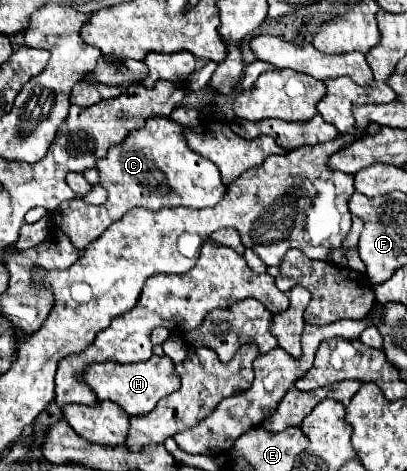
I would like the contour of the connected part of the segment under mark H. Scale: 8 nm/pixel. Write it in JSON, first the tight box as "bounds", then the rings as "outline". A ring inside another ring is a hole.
{"bounds":[83,356,181,416],"outline":[[[151,356],[149,360],[135,364],[91,364],[83,372],[83,378],[95,390],[99,400],[111,400],[119,404],[129,416],[141,416],[151,412],[163,396],[175,392],[181,386],[181,380],[175,374],[175,364],[167,356]]]}

